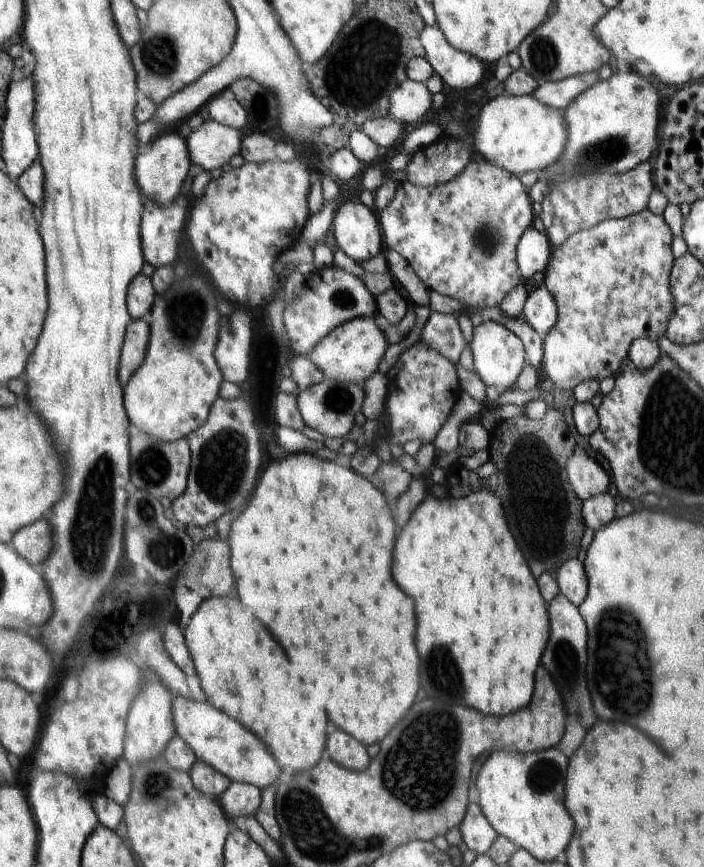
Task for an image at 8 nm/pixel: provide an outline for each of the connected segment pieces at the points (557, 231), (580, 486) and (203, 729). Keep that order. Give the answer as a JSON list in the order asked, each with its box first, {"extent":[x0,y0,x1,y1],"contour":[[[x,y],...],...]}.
[{"extent":[537,161,655,247],"contour":[[[644,161],[621,175],[590,172],[562,176],[558,185],[551,185],[547,197],[537,209],[541,211],[538,214],[546,228],[547,239],[559,247],[576,231],[592,228],[606,219],[623,219],[646,210],[650,193],[655,189],[652,175],[653,167]]]},{"extent":[566,446,612,502],"contour":[[[576,446],[575,451],[567,460],[566,474],[574,492],[576,492],[577,498],[582,502],[587,498],[606,493],[608,486],[612,481],[603,460],[597,456],[591,457],[588,451],[586,452],[586,450],[583,450],[578,446]]]},{"extent":[172,696,282,791],"contour":[[[174,696],[172,718],[176,736],[187,742],[198,761],[210,765],[232,782],[253,784],[261,791],[273,786],[282,772],[276,759],[262,742],[234,718],[226,716],[210,702]]]}]

